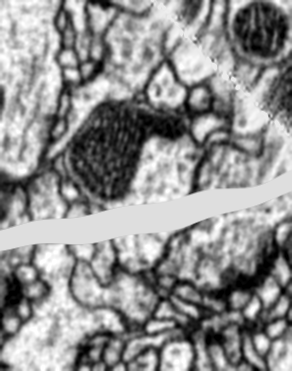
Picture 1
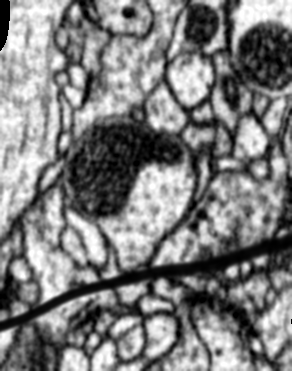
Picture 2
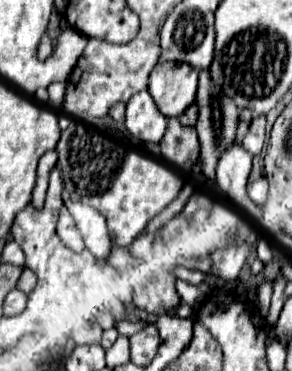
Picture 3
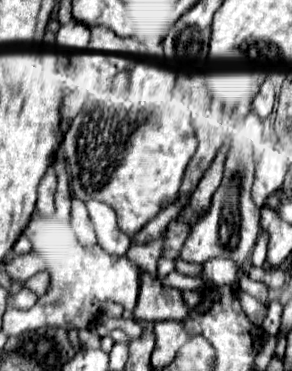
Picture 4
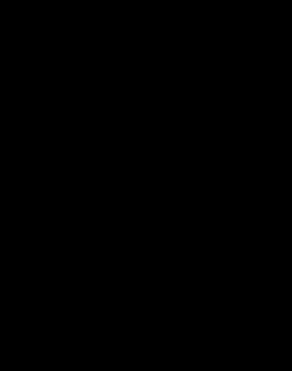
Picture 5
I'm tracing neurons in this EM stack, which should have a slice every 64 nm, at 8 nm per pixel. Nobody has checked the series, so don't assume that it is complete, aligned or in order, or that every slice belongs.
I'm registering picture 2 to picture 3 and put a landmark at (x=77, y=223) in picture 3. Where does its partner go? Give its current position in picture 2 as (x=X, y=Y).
(x=80, y=239)

